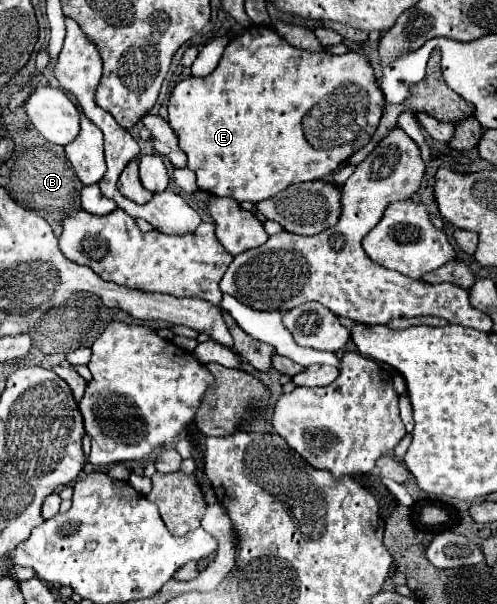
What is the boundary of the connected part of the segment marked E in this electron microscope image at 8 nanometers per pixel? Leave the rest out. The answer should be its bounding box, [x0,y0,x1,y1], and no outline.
[167,26,385,202]

